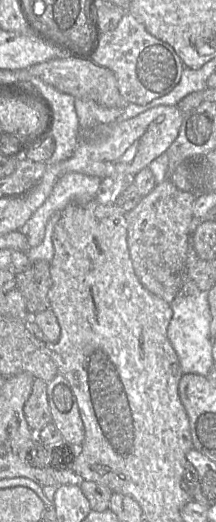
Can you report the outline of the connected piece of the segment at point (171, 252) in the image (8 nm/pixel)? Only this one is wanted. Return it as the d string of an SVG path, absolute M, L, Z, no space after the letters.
M169 178L157 184L138 205L126 212L127 236L134 271L143 286L169 304L174 300L186 279L188 233L193 216L196 194L180 190Z

